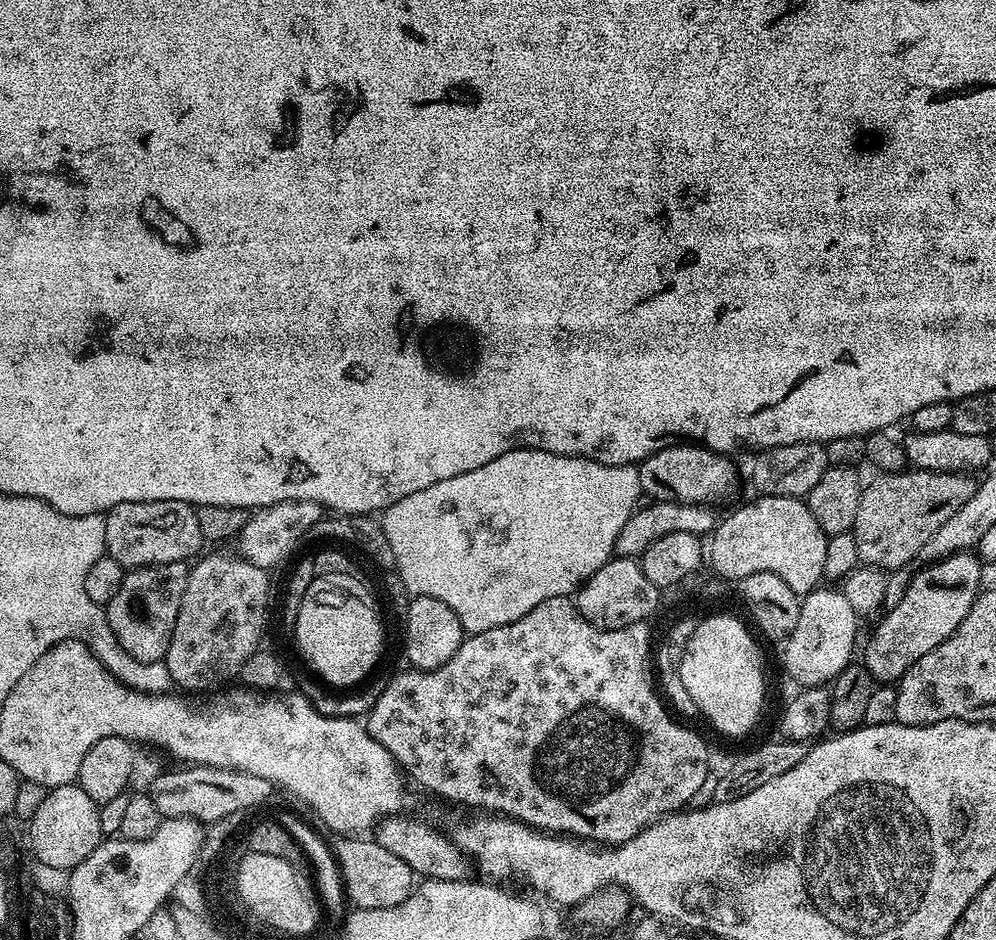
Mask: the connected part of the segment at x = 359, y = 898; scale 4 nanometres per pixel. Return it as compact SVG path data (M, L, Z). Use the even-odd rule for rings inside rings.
M364 836L341 839L336 846L336 857L344 881L347 901L356 908L385 909L404 902L413 892L416 876L412 868L406 866L402 858L398 858L390 850L378 843L374 838Z

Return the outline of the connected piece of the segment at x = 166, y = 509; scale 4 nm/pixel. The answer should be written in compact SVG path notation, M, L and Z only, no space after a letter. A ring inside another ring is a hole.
M124 500L107 512L102 523L106 526L107 555L113 556L126 570L145 568L151 564L169 564L179 560L188 562L206 544L202 529L198 527L196 508L177 500L154 502Z

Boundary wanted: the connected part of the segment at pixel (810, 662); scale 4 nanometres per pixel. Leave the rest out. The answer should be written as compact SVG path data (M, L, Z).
M821 586L807 593L800 601L800 613L798 614L798 626L787 633L784 644L784 668L788 671L788 676L792 680L797 680L797 685L806 688L819 688L821 686L831 685L846 666L853 663L854 656L852 651L856 648L856 623L858 617L854 606L850 606L850 601L846 594L839 588L827 588Z

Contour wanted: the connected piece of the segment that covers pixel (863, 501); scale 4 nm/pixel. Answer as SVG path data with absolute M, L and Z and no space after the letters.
M921 468L915 470L905 470L903 472L886 472L877 475L877 480L872 480L863 485L860 493L860 501L858 502L858 518L854 522L851 533L857 540L857 554L859 559L863 561L865 565L881 570L895 570L897 568L908 568L911 565L911 560L914 561L919 557L922 546L926 546L926 541L930 539L930 534L935 534L954 514L961 510L962 506L969 501L970 496L974 494L977 488L977 481L973 479L969 473L966 472L927 472Z

